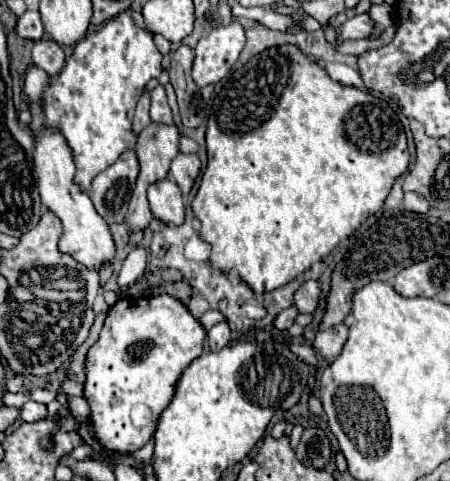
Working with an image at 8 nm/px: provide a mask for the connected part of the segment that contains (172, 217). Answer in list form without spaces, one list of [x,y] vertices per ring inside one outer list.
[[[165,177],[161,181],[151,183],[149,191],[147,191],[147,199],[149,199],[149,207],[151,207],[153,217],[161,219],[163,223],[173,223],[173,225],[183,223],[185,205],[183,205],[181,189],[177,187],[175,181]]]

